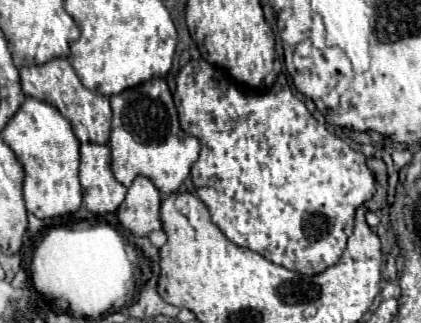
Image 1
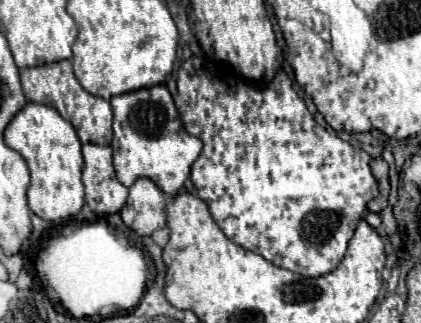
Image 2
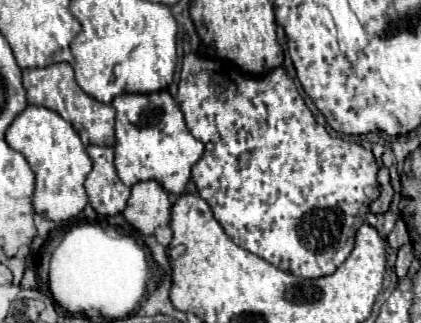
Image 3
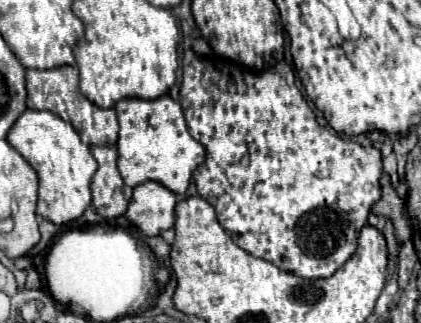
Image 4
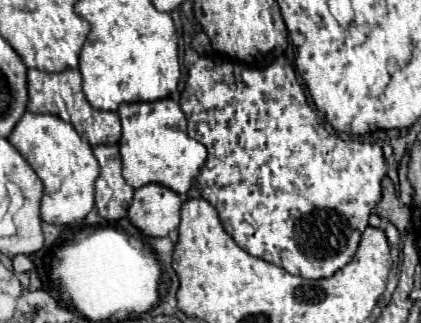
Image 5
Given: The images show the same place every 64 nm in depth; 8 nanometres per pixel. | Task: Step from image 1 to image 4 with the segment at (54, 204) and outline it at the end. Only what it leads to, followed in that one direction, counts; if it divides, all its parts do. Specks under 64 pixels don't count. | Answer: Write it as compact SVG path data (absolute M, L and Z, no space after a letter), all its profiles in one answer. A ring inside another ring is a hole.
M26 110L16 124L10 128L8 138L10 146L18 150L26 162L36 170L40 180L38 190L38 214L56 224L68 224L78 220L86 208L92 204L92 176L98 170L98 162L94 160L90 146L82 144L78 132L72 128L70 122L64 122L60 116L52 112L40 110Z

